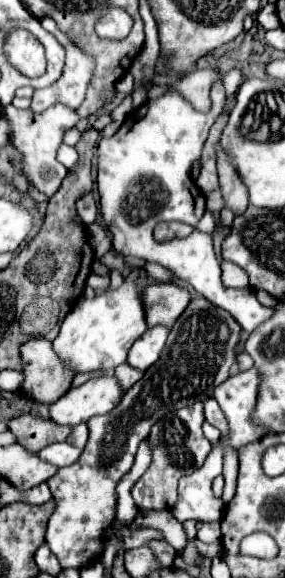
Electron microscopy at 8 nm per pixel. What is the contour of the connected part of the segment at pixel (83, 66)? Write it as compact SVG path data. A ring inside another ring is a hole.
M43 17L41 25L59 39L59 43L67 51L67 59L65 59L63 75L53 85L35 91L29 109L35 113L43 113L47 107L51 107L55 103L63 103L71 109L77 109L83 103L85 91L93 79L95 61L81 47L77 47L63 31L59 31L59 27L55 25L53 19Z

